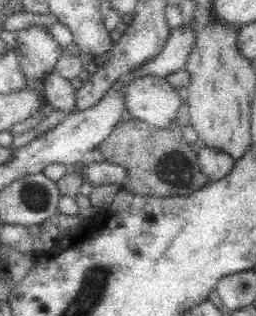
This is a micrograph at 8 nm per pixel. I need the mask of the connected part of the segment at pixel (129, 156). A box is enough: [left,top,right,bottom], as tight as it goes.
[96,118,210,195]

